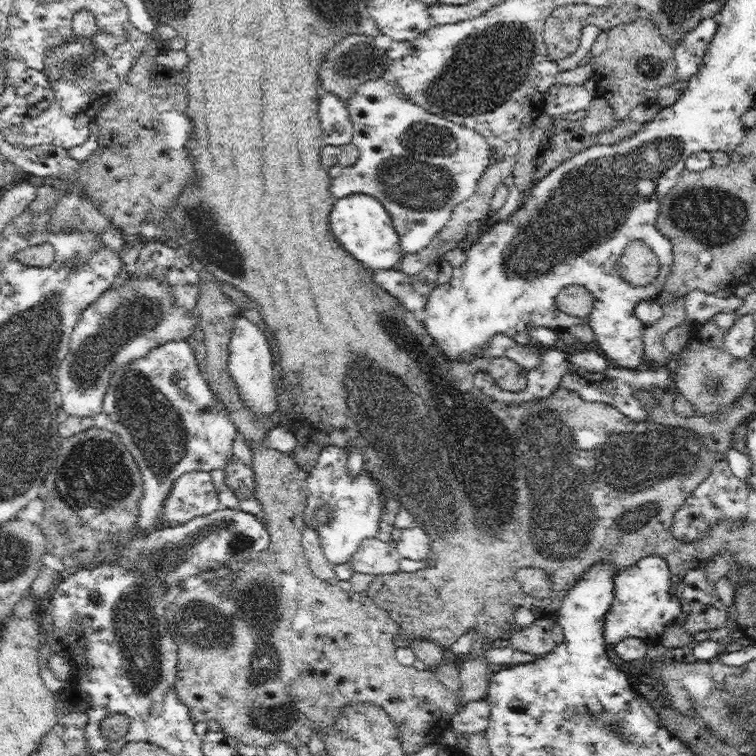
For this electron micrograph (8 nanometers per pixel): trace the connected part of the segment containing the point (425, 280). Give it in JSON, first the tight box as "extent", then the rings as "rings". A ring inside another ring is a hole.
{"extent":[373,257,455,312],"rings":[[[443,257],[415,275],[382,269],[382,272],[373,272],[373,279],[378,286],[395,296],[408,310],[416,312],[425,308],[430,292],[439,284],[448,282],[454,270],[455,268]]]}

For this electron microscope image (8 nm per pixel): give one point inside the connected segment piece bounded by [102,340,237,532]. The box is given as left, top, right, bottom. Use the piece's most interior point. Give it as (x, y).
(162, 407)

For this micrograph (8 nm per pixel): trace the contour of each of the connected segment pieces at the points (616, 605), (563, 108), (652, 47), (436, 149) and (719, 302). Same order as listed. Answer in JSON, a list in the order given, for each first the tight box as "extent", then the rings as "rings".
[{"extent":[603,554,683,646],"rings":[[[655,554],[641,558],[614,577],[614,594],[610,610],[605,616],[603,635],[607,645],[613,646],[624,638],[641,638],[648,645],[660,643],[660,636],[670,622],[676,621],[683,610],[678,591],[671,584],[668,563]]]},{"extent":[543,85,593,114],"rings":[[[552,85],[544,94],[543,104],[546,105],[546,112],[549,114],[578,112],[586,109],[593,97],[582,85]]]},{"extent":[595,18,677,123],"rings":[[[646,18],[620,23],[607,31],[606,50],[595,59],[598,94],[604,97],[613,110],[615,123],[623,122],[640,104],[657,104],[656,90],[662,86],[677,86],[676,61],[673,45],[666,42]]]},{"extent":[331,76,491,254],"rings":[[[384,76],[361,84],[346,103],[353,122],[351,142],[357,146],[359,157],[352,166],[343,168],[338,178],[331,178],[332,197],[338,200],[357,193],[367,193],[382,201],[392,218],[404,254],[423,250],[446,226],[456,206],[475,194],[478,179],[491,163],[486,139],[472,129],[423,110],[415,102],[404,98],[397,84]]]},{"extent":[684,290,744,325],"rings":[[[688,290],[684,298],[687,324],[697,325],[712,320],[718,313],[728,313],[740,308],[744,299],[733,293],[730,296],[721,294],[706,294],[701,290]]]}]

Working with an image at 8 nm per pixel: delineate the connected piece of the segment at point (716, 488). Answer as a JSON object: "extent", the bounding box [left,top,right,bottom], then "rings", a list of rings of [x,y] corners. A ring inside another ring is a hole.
{"extent":[672,460,750,543],"rings":[[[718,460],[712,473],[694,489],[692,496],[674,516],[674,526],[672,526],[674,537],[685,543],[691,543],[696,539],[701,539],[702,534],[707,533],[708,526],[718,521],[745,521],[749,516],[748,494],[750,494],[750,488],[747,482],[740,480],[732,473],[727,461]]]}

